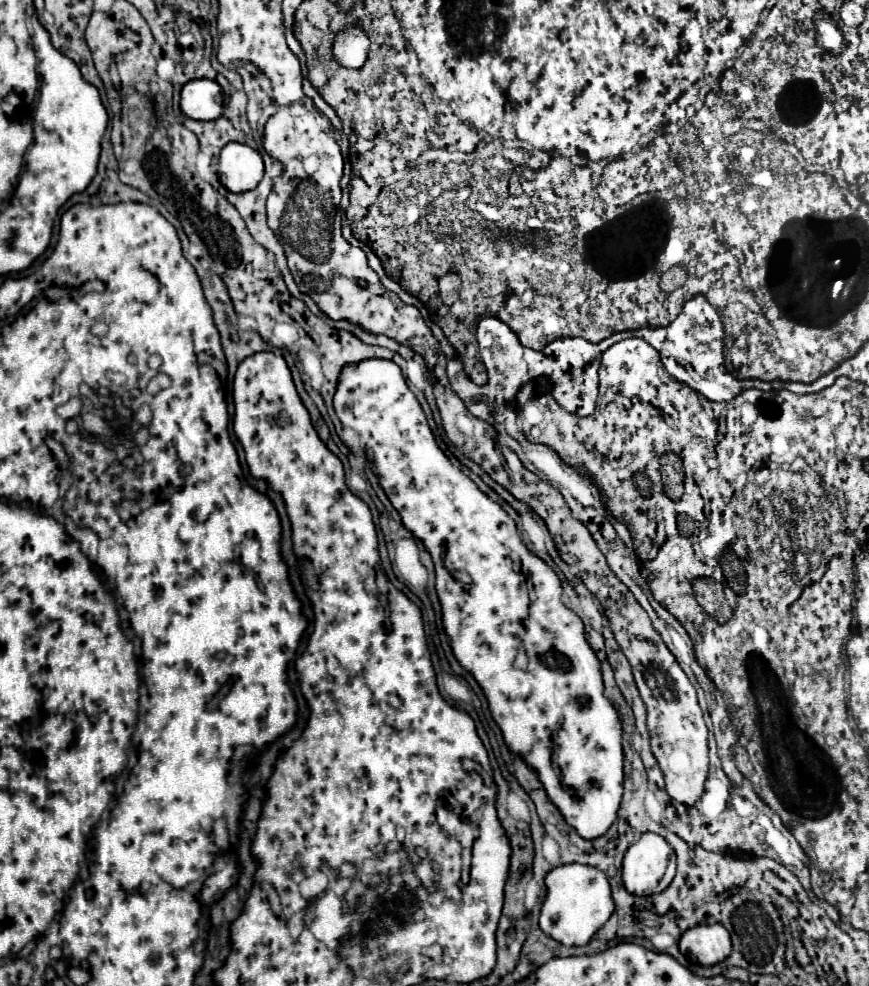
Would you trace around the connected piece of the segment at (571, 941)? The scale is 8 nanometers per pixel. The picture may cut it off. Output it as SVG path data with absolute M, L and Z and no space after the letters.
M562 864L552 868L546 878L546 898L540 908L540 928L564 946L584 946L606 924L614 910L610 884L602 870L584 864Z

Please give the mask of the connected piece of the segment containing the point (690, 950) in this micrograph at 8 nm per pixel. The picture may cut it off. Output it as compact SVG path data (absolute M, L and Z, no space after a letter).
M698 924L688 928L678 944L684 956L690 956L704 966L718 964L732 952L730 934L722 924Z

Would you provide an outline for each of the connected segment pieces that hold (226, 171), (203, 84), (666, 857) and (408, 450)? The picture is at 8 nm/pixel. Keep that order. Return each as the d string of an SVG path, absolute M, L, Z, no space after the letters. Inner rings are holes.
M230 142L220 152L218 162L218 178L220 184L230 192L248 192L258 186L264 176L262 156L238 142Z
M196 78L184 84L180 108L194 120L216 120L222 114L222 88L216 80Z
M644 832L628 850L622 862L622 882L630 894L650 896L662 892L676 874L676 854L672 846L654 832Z
M368 358L368 360L360 360L356 364L346 364L342 368L340 376L338 376L336 394L334 394L334 410L336 410L336 416L340 418L340 422L342 422L344 428L352 428L352 430L358 432L358 436L360 436L360 440L364 444L364 450L368 450L368 454L370 454L368 458L370 458L372 472L380 478L380 486L384 488L384 492L386 492L388 500L392 502L392 506L398 510L398 514L400 514L402 524L406 526L406 530L410 530L414 534L414 538L422 540L422 544L430 552L432 562L434 562L434 568L436 568L436 592L438 592L438 598L440 598L440 604L442 604L442 624L444 624L446 636L450 638L450 648L452 648L456 660L460 662L460 666L464 670L468 670L474 676L474 680L480 684L480 688L484 690L484 694L488 698L488 706L490 706L492 718L500 726L500 730L504 734L506 746L510 748L512 754L520 756L526 762L526 766L532 768L538 774L538 778L540 778L540 782L542 782L548 798L552 800L552 804L562 812L562 816L566 818L566 822L582 838L592 840L592 838L604 836L606 830L616 820L616 812L618 812L620 798L622 798L622 758L624 758L622 756L622 726L620 726L616 708L604 696L600 662L598 662L594 650L590 648L590 644L586 642L586 638L584 638L584 624L582 624L582 620L572 610L568 610L562 604L562 584L560 584L558 574L524 546L524 542L522 542L522 538L518 534L516 522L500 508L500 504L496 504L484 492L480 492L478 486L464 472L460 472L446 458L446 454L438 448L438 444L434 440L434 434L432 434L432 430L430 430L430 426L426 422L426 414L420 408L416 396L408 390L406 382L404 382L404 376L402 376L402 372L398 368L398 364L394 364L392 360L382 360L382 358ZM520 654L526 654L526 658L528 658L526 666L522 666L522 668L516 666L516 658ZM552 760L556 760L556 764L560 766L562 778L556 774L556 770L552 766Z

